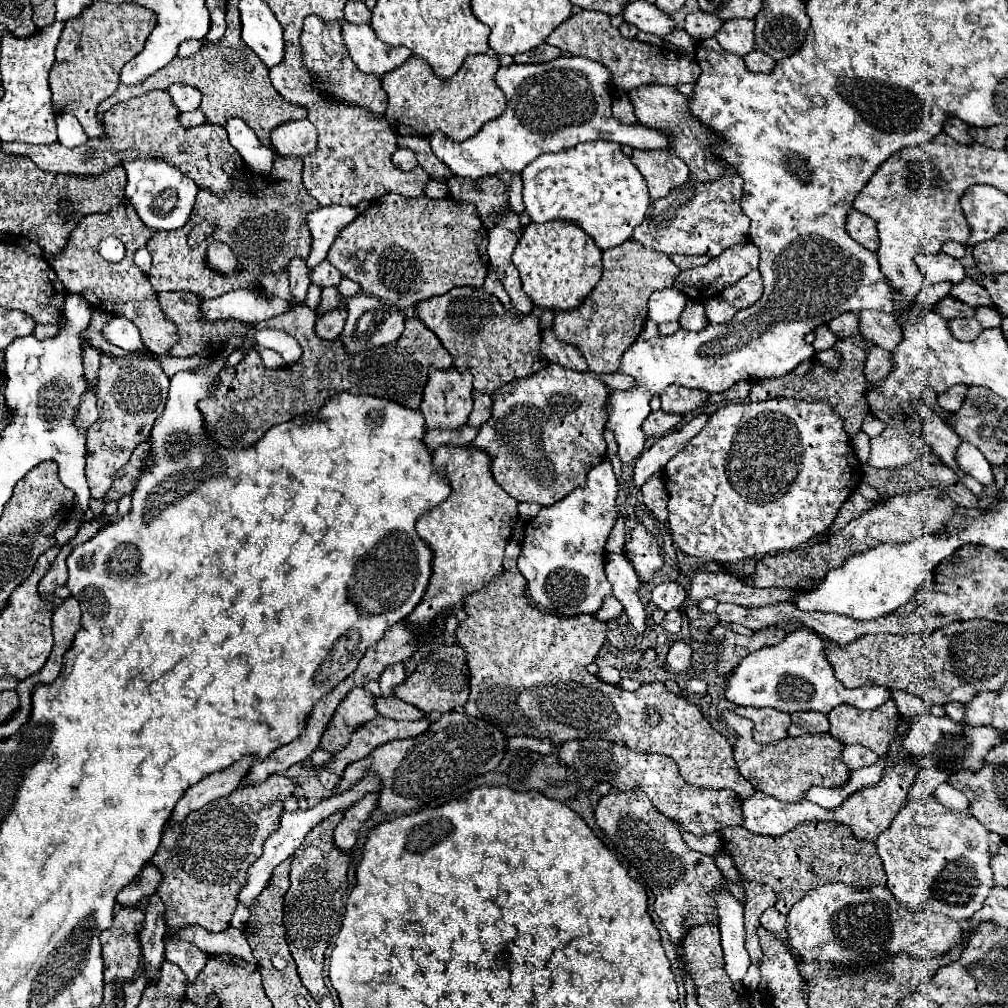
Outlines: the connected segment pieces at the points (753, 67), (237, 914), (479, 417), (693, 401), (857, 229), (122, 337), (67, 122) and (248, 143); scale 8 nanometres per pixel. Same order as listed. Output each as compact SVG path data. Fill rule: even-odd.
M752 51L750 55L746 55L744 57L744 63L746 63L746 67L750 71L764 71L766 73L766 71L774 69L774 59L772 57L766 57L760 51Z
M238 904L231 920L231 926L240 930L244 930L249 917L249 909L242 904Z
M474 391L474 409L468 417L468 425L480 427L484 425L492 415L492 395L482 393L482 391Z
M670 385L660 393L662 411L678 413L678 415L686 415L686 413L698 409L700 405L704 405L708 401L708 397L710 397L710 393L686 389L680 385Z
M852 211L846 219L846 231L848 235L858 241L860 245L864 245L866 249L870 251L876 251L878 249L878 231L876 231L876 223L860 213L860 211Z
M112 317L106 327L102 329L102 335L116 347L124 349L124 351L136 351L142 349L142 339L138 329L124 317Z
M60 113L56 117L58 123L58 141L66 147L80 147L88 141L82 125L78 123L78 119L72 113Z
M226 125L228 139L234 149L244 155L244 163L254 171L254 173L270 173L270 165L274 159L274 153L270 147L262 145L258 135L248 129L248 125Z

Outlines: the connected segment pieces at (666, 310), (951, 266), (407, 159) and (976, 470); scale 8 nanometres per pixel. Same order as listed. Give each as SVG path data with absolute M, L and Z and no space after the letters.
M668 287L664 291L654 291L648 299L648 319L656 323L676 321L686 307L688 297L676 287Z
M942 251L940 253L918 253L914 257L914 263L924 275L926 283L940 283L940 281L958 283L966 277L962 263Z
M396 149L396 153L392 155L392 163L402 171L412 171L418 165L412 149Z
M964 443L958 447L958 453L956 453L956 461L958 465L970 475L974 477L978 483L982 483L984 487L988 485L994 485L994 475L992 475L992 467L988 465L986 457L982 457L982 453L970 445L970 443Z

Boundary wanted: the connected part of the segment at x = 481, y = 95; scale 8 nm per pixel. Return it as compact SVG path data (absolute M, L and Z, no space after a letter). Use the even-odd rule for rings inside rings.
M412 55L404 65L380 77L382 89L388 93L386 119L398 135L428 137L440 129L454 141L466 141L474 137L486 121L496 119L506 109L504 91L494 81L498 69L500 61L496 55L468 55L454 77L440 79L424 59Z

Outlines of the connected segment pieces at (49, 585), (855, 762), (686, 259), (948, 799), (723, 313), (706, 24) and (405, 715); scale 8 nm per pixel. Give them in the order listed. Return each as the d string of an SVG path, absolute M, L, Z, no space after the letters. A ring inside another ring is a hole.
M62 545L60 547L60 555L56 557L56 561L50 567L50 571L40 581L40 593L50 595L50 593L54 593L54 589L58 585L64 585L66 583L66 569L64 569L64 565L66 565L66 559L68 559L70 553L72 553L72 547L70 545Z
M846 745L844 751L842 751L842 761L854 771L854 769L862 769L862 767L868 767L868 765L876 765L880 761L880 757L866 747Z
M672 255L670 259L672 259L674 265L680 267L680 269L700 267L700 265L706 265L706 263L710 261L710 257L702 257L702 255L698 255L698 257L694 257L694 255Z
M942 783L942 785L936 787L936 799L938 799L942 805L950 807L950 809L968 811L968 801L966 801L966 797L964 797L958 789L954 789L950 783Z
M712 297L710 301L704 303L704 309L706 309L706 317L712 325L718 325L718 323L726 323L734 317L736 309L726 303L722 297Z
M704 11L690 13L690 15L686 17L686 23L684 23L684 29L688 31L688 35L694 37L696 41L714 37L714 33L716 33L720 27L722 27L722 19L720 19L720 17L714 17L712 13L704 13Z
M390 695L390 697L376 697L374 699L374 707L380 715L390 717L390 719L408 719L408 721L416 721L418 717L424 717L426 713L422 713L420 709L414 709L414 705L400 701L398 697Z

